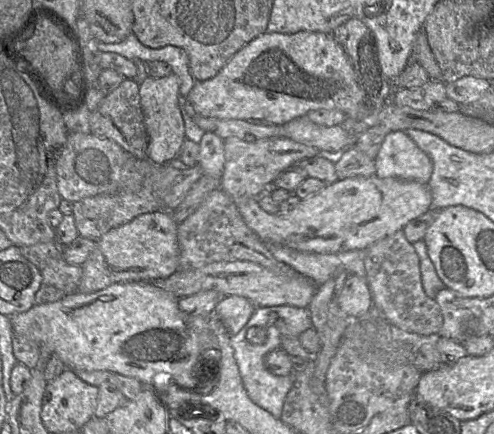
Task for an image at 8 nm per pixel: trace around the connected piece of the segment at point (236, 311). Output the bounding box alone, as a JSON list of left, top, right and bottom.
[214,295,254,335]

